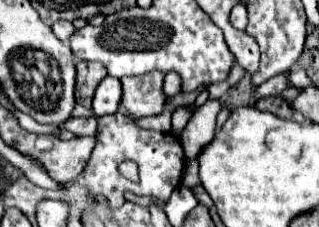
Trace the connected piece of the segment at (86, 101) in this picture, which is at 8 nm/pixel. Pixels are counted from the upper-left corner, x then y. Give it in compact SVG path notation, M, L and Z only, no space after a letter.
M77 61L77 85L75 85L75 101L87 109L91 109L91 99L97 85L107 75L103 63L97 61Z

